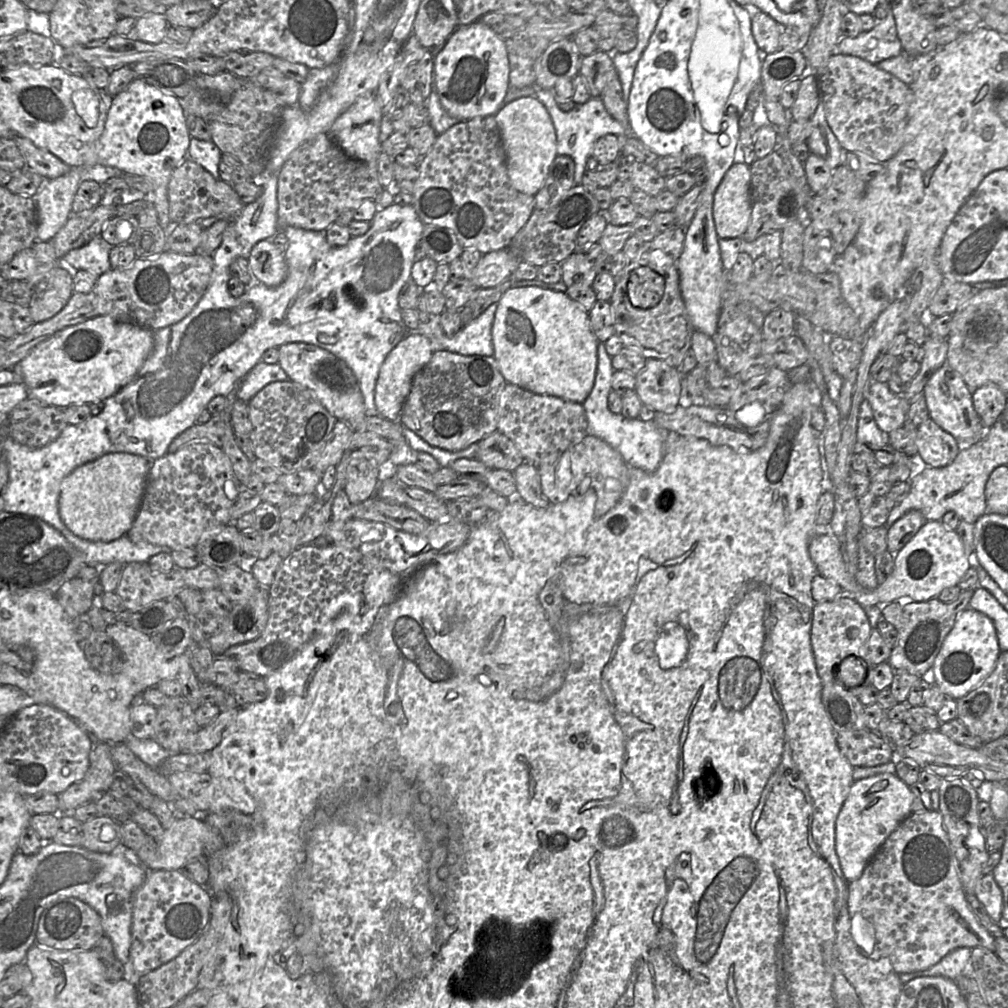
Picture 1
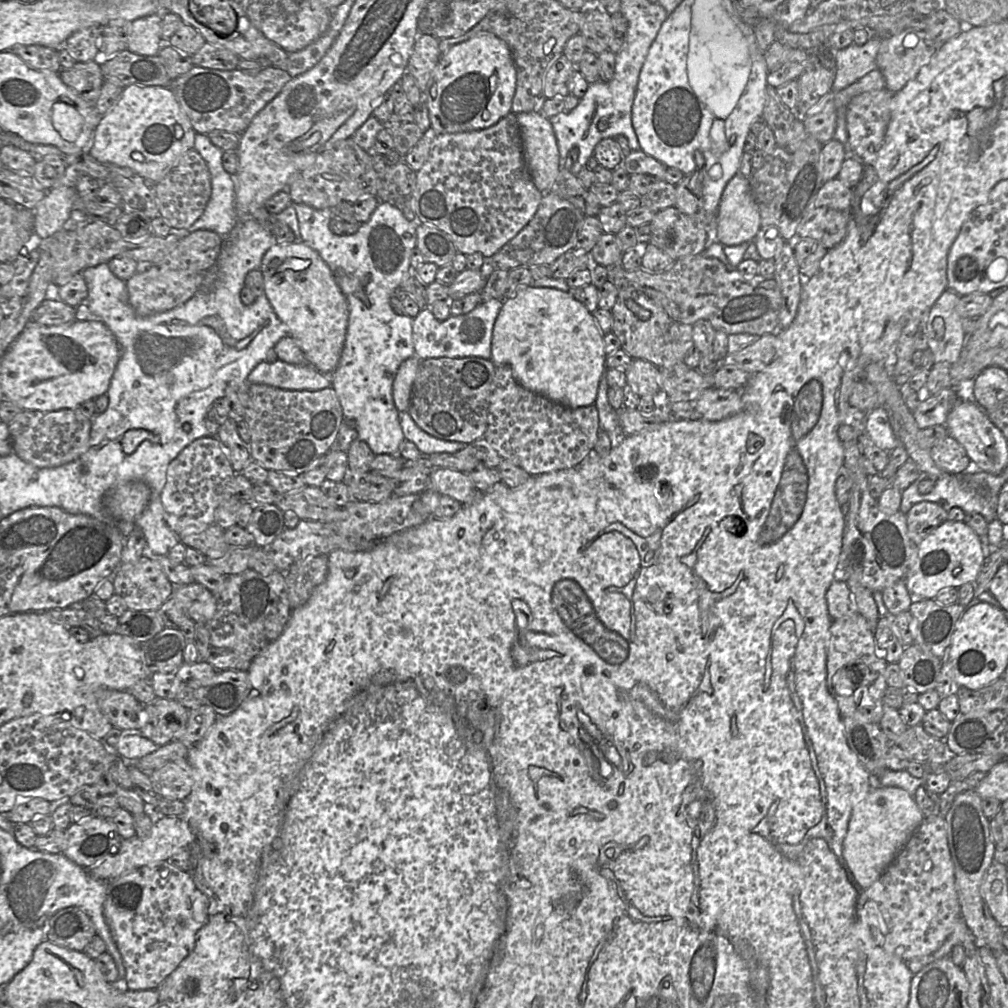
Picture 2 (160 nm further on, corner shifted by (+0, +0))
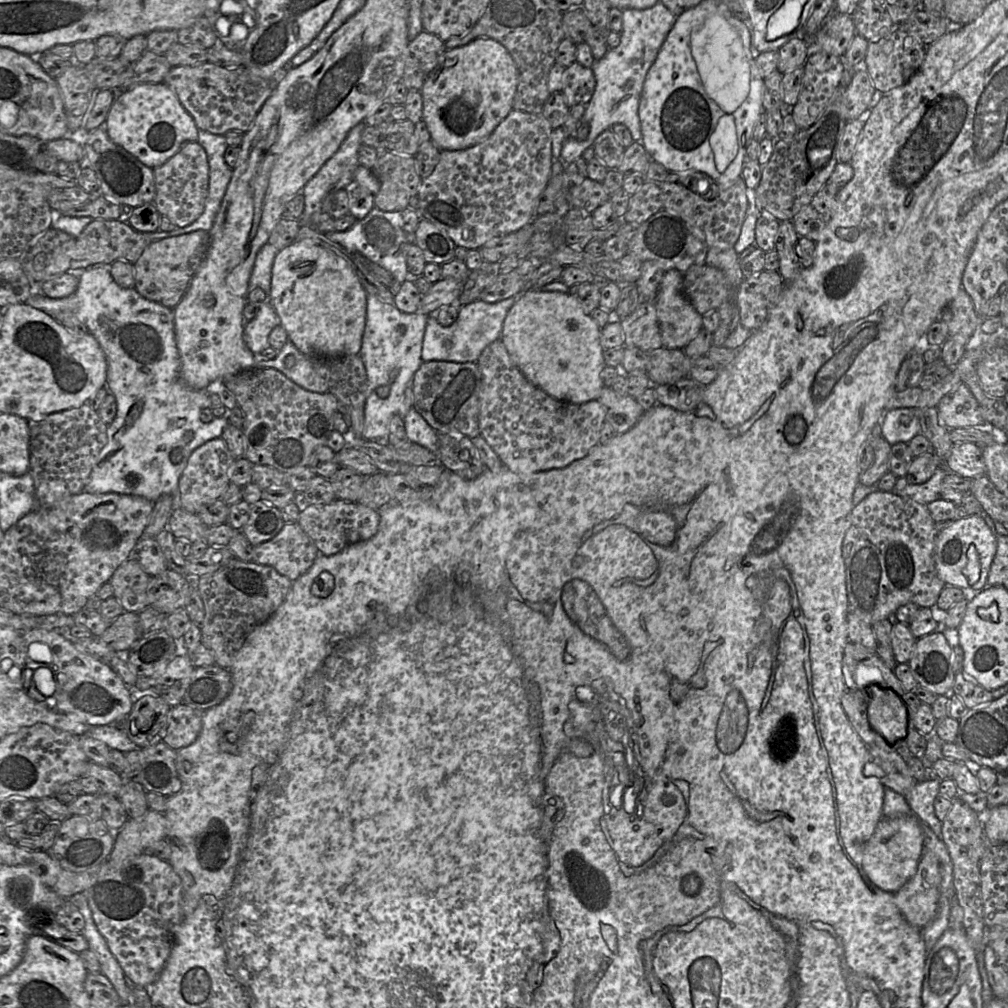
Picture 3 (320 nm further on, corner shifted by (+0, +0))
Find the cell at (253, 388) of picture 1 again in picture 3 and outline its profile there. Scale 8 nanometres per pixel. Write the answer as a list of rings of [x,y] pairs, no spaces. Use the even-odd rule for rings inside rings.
[[[288,340],[273,360],[257,361],[256,369],[276,369],[303,389],[316,393],[329,391],[326,381],[312,365],[312,358],[302,354]]]

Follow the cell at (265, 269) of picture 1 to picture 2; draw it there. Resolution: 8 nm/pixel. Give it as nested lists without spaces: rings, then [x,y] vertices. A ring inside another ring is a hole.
[[[294,241],[272,245],[264,254],[259,270],[263,275],[266,297],[308,364],[324,375],[331,375],[343,351],[349,310],[346,297],[328,265],[308,245]]]

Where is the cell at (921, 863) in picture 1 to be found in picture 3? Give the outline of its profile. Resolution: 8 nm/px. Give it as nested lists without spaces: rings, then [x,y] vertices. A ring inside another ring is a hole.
[[[923,846],[915,875],[894,893],[894,902],[903,917],[919,930],[928,925],[935,915],[940,881],[938,859]]]

